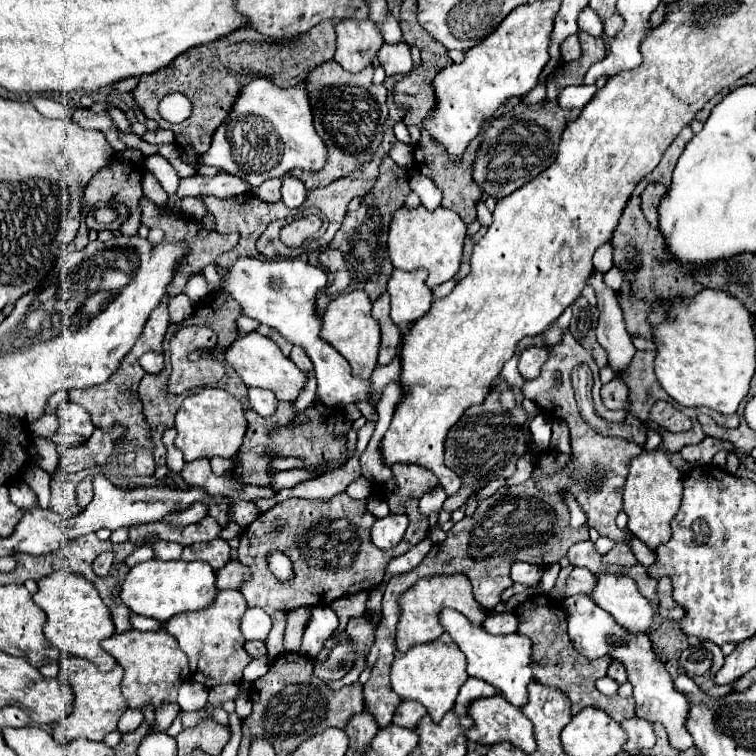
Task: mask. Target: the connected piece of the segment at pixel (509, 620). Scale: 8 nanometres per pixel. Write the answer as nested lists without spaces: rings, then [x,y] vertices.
[[[491,612],[485,618],[483,628],[489,634],[513,634],[517,630],[517,618],[513,612]]]

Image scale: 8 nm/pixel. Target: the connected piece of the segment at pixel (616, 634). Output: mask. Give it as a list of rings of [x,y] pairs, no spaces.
[[[575,594],[563,602],[563,608],[567,612],[567,634],[573,644],[573,648],[583,654],[585,658],[601,658],[603,650],[607,654],[621,662],[627,670],[627,680],[633,684],[633,698],[637,702],[635,716],[647,720],[647,722],[661,722],[669,734],[669,742],[675,748],[675,744],[693,744],[691,734],[685,730],[685,714],[689,710],[687,698],[675,690],[671,676],[659,656],[655,654],[651,640],[647,634],[633,634],[627,628],[619,626],[613,616],[605,614],[587,594]]]

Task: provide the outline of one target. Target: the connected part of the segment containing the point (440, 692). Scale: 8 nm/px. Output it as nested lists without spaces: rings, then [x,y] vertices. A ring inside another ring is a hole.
[[[443,632],[433,642],[417,644],[407,652],[397,652],[391,666],[391,688],[401,696],[401,700],[421,702],[427,708],[433,722],[441,722],[441,718],[455,706],[459,688],[469,678],[465,666],[467,666],[465,654],[451,640],[451,636]]]

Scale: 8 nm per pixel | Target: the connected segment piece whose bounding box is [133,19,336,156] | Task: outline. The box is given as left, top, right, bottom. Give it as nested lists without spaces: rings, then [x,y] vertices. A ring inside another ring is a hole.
[[[322,20],[309,32],[301,35],[298,39],[303,41],[302,48],[301,44],[295,42],[285,44],[277,40],[267,40],[251,28],[235,30],[229,36],[215,40],[213,44],[201,44],[197,48],[189,48],[187,52],[177,56],[169,66],[157,70],[151,76],[141,76],[137,88],[133,90],[133,98],[141,108],[141,112],[147,118],[155,120],[159,128],[169,128],[171,132],[175,132],[175,144],[191,146],[195,148],[195,154],[201,156],[209,150],[211,136],[229,114],[241,86],[245,86],[255,78],[269,78],[279,88],[291,88],[303,82],[316,66],[333,59],[333,52],[336,50],[333,24],[333,20]],[[173,92],[185,94],[193,104],[193,114],[181,124],[171,124],[163,120],[157,112],[157,104],[161,102],[161,98]]]

